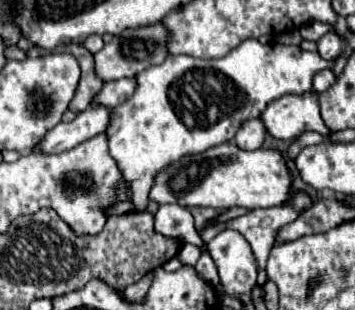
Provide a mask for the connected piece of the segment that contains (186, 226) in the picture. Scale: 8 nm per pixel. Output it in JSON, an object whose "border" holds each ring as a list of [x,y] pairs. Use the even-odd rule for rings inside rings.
{"border":[[[163,204],[155,214],[155,232],[169,236],[171,240],[181,240],[181,244],[195,244],[205,248],[201,236],[195,230],[193,216],[187,208],[177,204]]]}

